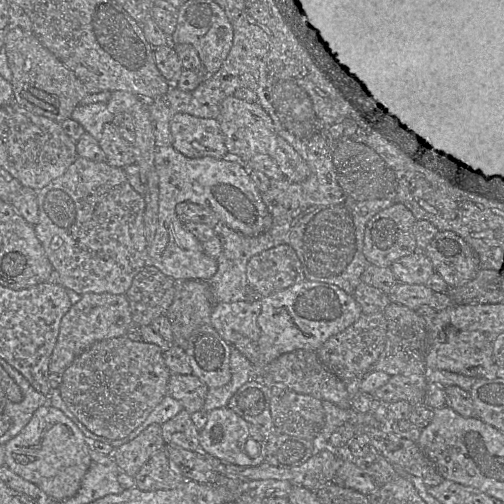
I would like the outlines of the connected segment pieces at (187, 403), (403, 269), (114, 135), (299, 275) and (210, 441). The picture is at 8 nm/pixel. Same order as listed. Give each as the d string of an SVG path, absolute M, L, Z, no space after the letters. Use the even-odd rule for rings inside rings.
M171 374L167 394L179 401L190 415L203 409L209 388L193 374Z
M424 251L402 257L390 266L398 283L425 284L435 272L431 260Z
M112 122L104 125L99 145L105 154L107 163L114 167L124 168L136 163L134 145L120 135Z
M281 244L254 255L247 264L247 283L263 297L305 280L295 250Z
M224 407L208 412L207 422L199 433L199 447L203 453L222 461L240 466L256 466L265 461L266 439L254 425Z

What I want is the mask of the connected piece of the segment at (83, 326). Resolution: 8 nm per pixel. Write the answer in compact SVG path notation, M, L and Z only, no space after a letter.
M83 294L61 320L57 342L50 358L49 372L63 375L87 348L104 339L125 336L132 324L130 304L125 294Z

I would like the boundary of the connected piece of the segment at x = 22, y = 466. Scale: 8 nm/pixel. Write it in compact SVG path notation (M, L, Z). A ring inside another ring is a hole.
M44 405L33 413L20 433L5 444L6 467L37 485L49 497L65 501L76 495L92 464L88 441L61 410Z

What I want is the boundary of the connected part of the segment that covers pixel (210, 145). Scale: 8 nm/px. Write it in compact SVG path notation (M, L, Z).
M175 113L170 121L173 148L188 158L228 157L223 133L215 118Z

